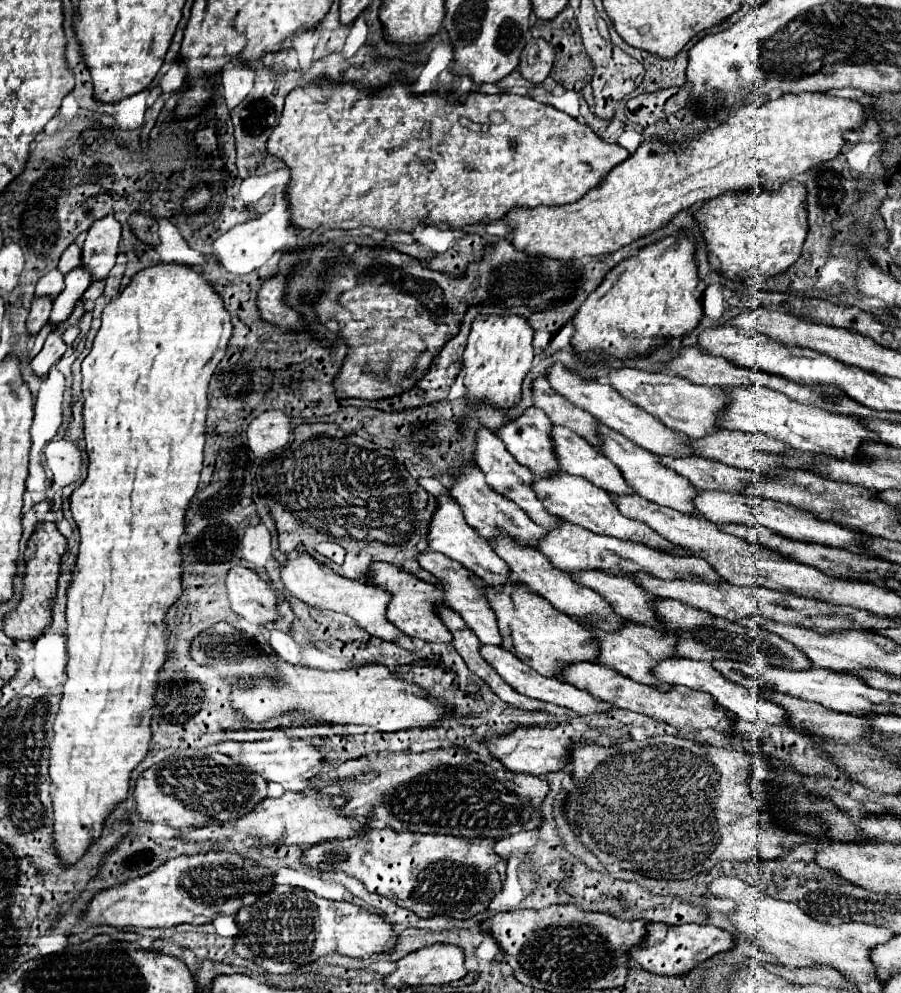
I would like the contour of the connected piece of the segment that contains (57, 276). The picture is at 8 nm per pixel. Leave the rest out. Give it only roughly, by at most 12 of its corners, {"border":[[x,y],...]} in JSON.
{"border":[[57,269],[37,281],[35,297],[51,301],[63,289],[63,275]]}

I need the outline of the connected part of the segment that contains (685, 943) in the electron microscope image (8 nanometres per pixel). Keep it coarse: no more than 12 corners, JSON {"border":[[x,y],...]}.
{"border":[[649,923],[629,959],[683,977],[735,937],[713,925]]}

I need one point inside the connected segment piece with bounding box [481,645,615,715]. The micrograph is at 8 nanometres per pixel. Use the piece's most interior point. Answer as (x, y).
(512, 669)

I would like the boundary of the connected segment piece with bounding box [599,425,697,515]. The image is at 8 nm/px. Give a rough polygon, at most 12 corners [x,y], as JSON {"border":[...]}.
{"border":[[599,425],[599,451],[637,495],[697,515],[697,489],[657,455]]}

